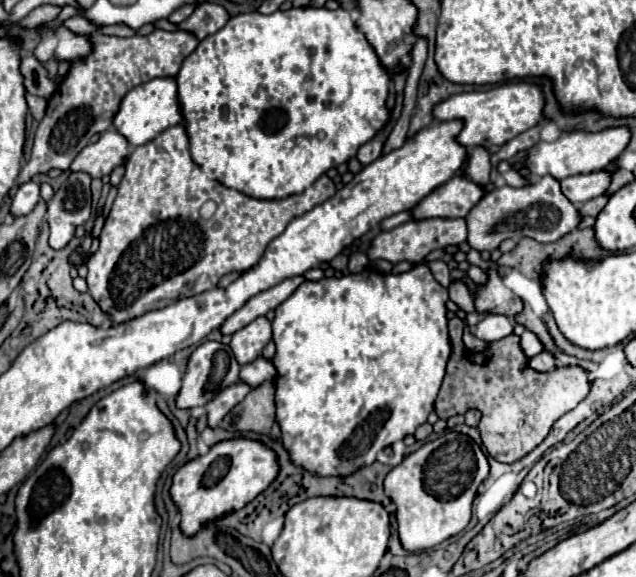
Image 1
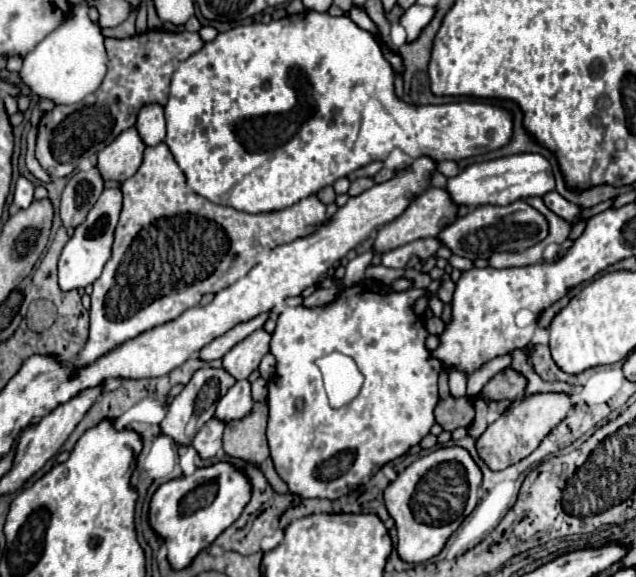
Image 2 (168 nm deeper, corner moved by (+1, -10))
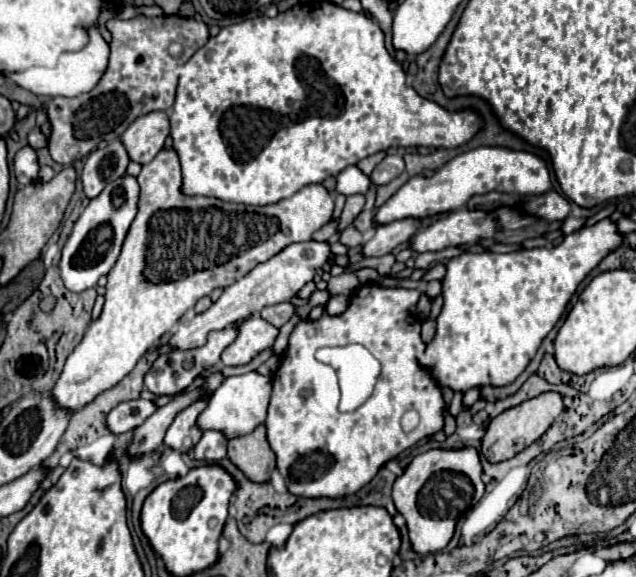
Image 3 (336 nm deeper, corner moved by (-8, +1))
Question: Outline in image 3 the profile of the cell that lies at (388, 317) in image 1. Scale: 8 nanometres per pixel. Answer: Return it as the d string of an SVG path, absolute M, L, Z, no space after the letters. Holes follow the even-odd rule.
M363 284L351 296L347 310L339 316L323 314L317 320L301 318L291 336L289 336L289 352L285 352L283 364L273 376L273 394L269 402L269 414L265 420L267 440L277 456L277 468L291 490L291 494L299 494L305 498L341 498L363 488L377 470L403 450L411 448L421 438L427 438L443 428L443 410L445 402L441 396L441 386L435 376L423 368L417 360L417 354L425 352L425 342L421 340L421 322L417 316L409 312L411 306L419 302L419 290L409 288L385 288L379 284ZM357 342L365 344L365 348L381 362L381 376L375 384L371 398L361 404L355 412L339 412L339 386L337 378L333 378L333 368L315 360L315 352L323 346L331 344L347 344ZM415 410L419 414L419 424L409 434L401 428L401 418L405 412Z

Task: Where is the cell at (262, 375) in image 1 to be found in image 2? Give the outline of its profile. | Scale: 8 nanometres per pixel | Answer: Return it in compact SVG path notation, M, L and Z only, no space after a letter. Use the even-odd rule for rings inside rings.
M246 379L236 381L236 385L230 387L224 397L218 399L214 419L222 421L222 423L238 421L238 419L242 419L250 413L252 405L254 405L254 401L252 401L252 395L250 395L250 383Z

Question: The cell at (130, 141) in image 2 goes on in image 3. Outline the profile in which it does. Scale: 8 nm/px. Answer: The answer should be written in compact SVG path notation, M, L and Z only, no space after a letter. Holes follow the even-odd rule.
M151 112L151 114L139 116L121 134L119 140L125 146L129 160L133 160L137 164L147 164L163 148L167 134L169 134L167 114L165 112Z

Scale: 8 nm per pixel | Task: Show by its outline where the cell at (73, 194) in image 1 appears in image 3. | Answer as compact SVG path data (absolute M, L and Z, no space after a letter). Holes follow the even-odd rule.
M119 140L111 142L105 148L93 150L87 156L81 172L81 184L83 184L85 196L89 200L97 198L101 190L107 186L107 182L125 174L127 164L129 164L129 156Z

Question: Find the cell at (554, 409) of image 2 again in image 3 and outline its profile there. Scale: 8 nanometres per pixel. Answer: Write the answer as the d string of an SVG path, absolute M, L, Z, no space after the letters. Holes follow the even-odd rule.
M543 392L537 398L525 400L509 410L505 410L503 414L499 414L497 418L493 418L485 430L483 436L483 446L481 452L485 454L485 458L489 462L503 462L513 458L515 454L519 454L521 450L525 450L529 444L537 442L547 428L553 424L553 420L565 412L565 404L563 404L563 396L557 392Z

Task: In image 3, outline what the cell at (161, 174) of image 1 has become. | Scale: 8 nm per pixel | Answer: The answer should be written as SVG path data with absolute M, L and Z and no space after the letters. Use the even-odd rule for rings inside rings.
M173 148L161 150L149 164L143 164L137 176L141 194L137 204L137 216L123 242L117 264L107 274L105 306L97 320L91 322L87 334L79 346L71 352L65 368L51 390L51 398L57 408L77 412L91 404L101 392L119 384L137 364L137 360L165 334L169 334L179 318L195 306L195 302L217 288L227 288L237 274L247 274L255 264L275 256L291 242L305 242L331 220L333 196L321 186L311 184L293 194L291 198L279 200L269 206L245 206L235 202L223 202L209 196L187 196L183 192L181 162Z

